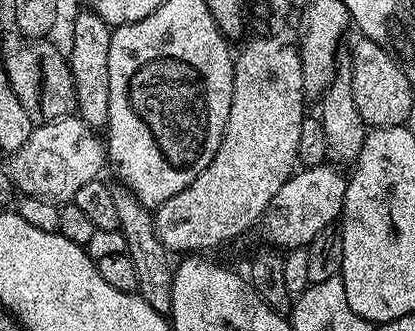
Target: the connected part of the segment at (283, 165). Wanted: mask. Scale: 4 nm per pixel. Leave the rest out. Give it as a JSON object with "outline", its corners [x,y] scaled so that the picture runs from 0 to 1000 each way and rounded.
{"outline":[[[672,94],[665,106],[624,106],[617,118],[600,118],[564,169],[561,317],[552,317],[542,402],[513,486],[504,486],[499,508],[455,562],[436,571],[436,583],[371,628],[373,701],[402,743],[405,761],[489,764],[496,746],[518,746],[525,734],[547,734],[590,707],[612,674],[631,665],[634,640],[658,595],[667,595],[677,559],[687,559],[713,514],[720,477],[716,423],[725,414],[725,378],[735,356],[730,211],[713,97]]]}

